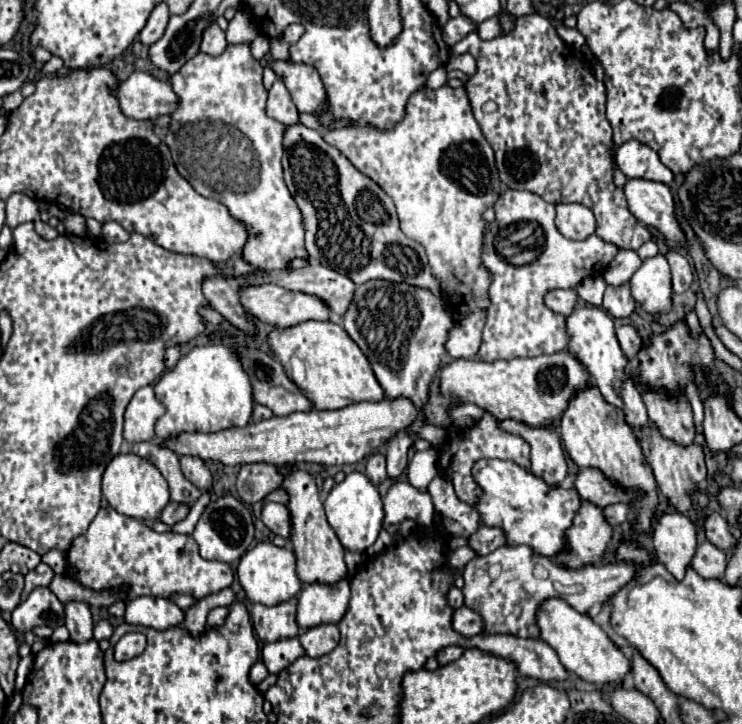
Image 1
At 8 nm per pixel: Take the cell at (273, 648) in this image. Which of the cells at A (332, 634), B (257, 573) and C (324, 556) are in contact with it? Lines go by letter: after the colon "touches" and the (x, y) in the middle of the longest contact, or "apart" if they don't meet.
A: touches (302, 645)
B: apart
C: apart

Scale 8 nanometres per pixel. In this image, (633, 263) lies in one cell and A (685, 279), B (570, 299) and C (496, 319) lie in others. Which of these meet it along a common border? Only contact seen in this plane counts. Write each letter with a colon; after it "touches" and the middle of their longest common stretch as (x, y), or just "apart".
A: apart
B: apart
C: touches (611, 261)

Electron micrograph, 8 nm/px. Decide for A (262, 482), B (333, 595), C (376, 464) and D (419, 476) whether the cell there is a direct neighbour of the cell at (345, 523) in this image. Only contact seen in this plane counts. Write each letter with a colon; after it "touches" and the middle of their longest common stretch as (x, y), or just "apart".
A: apart
B: apart
C: touches (371, 482)
D: apart

